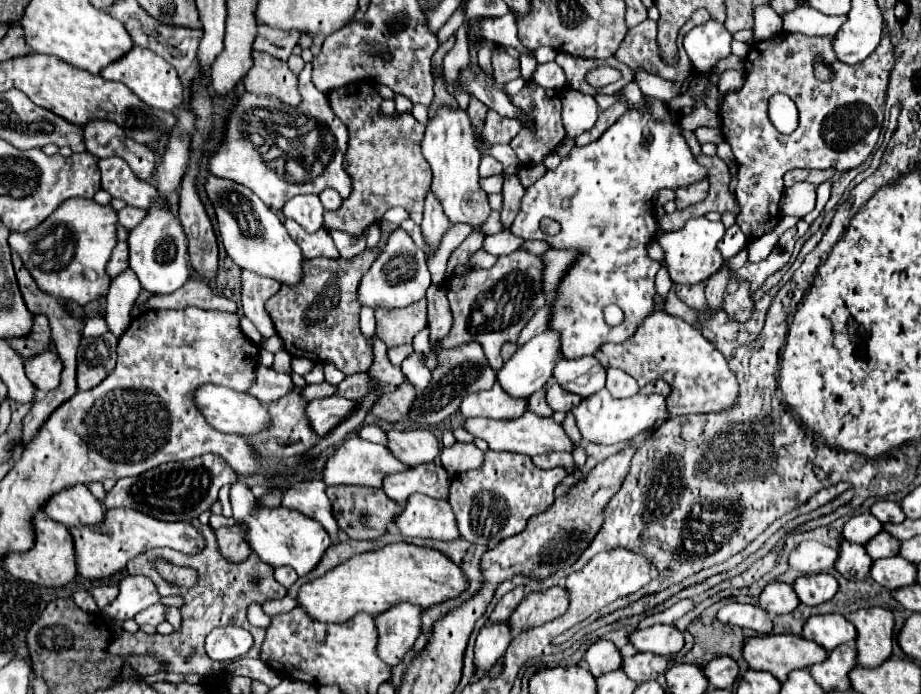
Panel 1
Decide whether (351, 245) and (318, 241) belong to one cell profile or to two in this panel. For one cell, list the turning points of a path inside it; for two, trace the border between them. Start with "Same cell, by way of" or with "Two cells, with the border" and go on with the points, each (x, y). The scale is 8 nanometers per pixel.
Two cells, with the border (328, 229), (329, 234), (333, 237), (333, 240), (335, 241), (340, 257)

